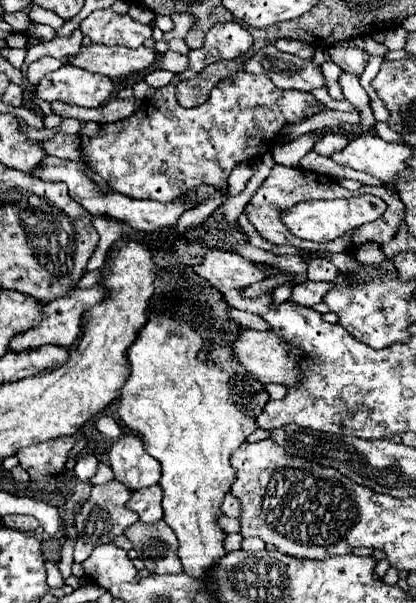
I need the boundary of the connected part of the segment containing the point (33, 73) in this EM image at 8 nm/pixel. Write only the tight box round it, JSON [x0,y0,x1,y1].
[27,56,61,85]

